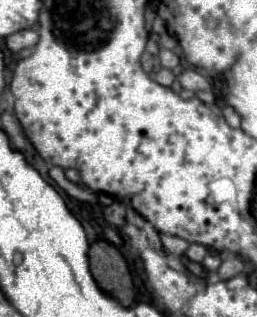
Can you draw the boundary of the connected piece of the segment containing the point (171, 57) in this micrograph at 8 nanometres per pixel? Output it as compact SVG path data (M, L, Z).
M160 47L158 59L160 59L160 67L166 67L166 69L174 69L180 63L180 57L174 51L164 49L164 47Z

